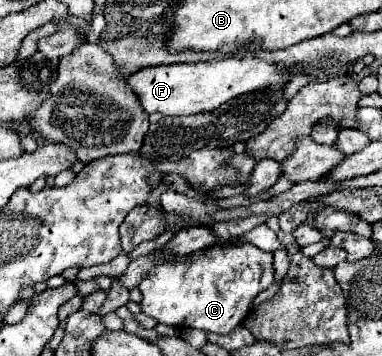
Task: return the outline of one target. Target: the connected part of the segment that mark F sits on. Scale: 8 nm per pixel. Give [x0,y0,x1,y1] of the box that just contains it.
[126,58,282,116]

